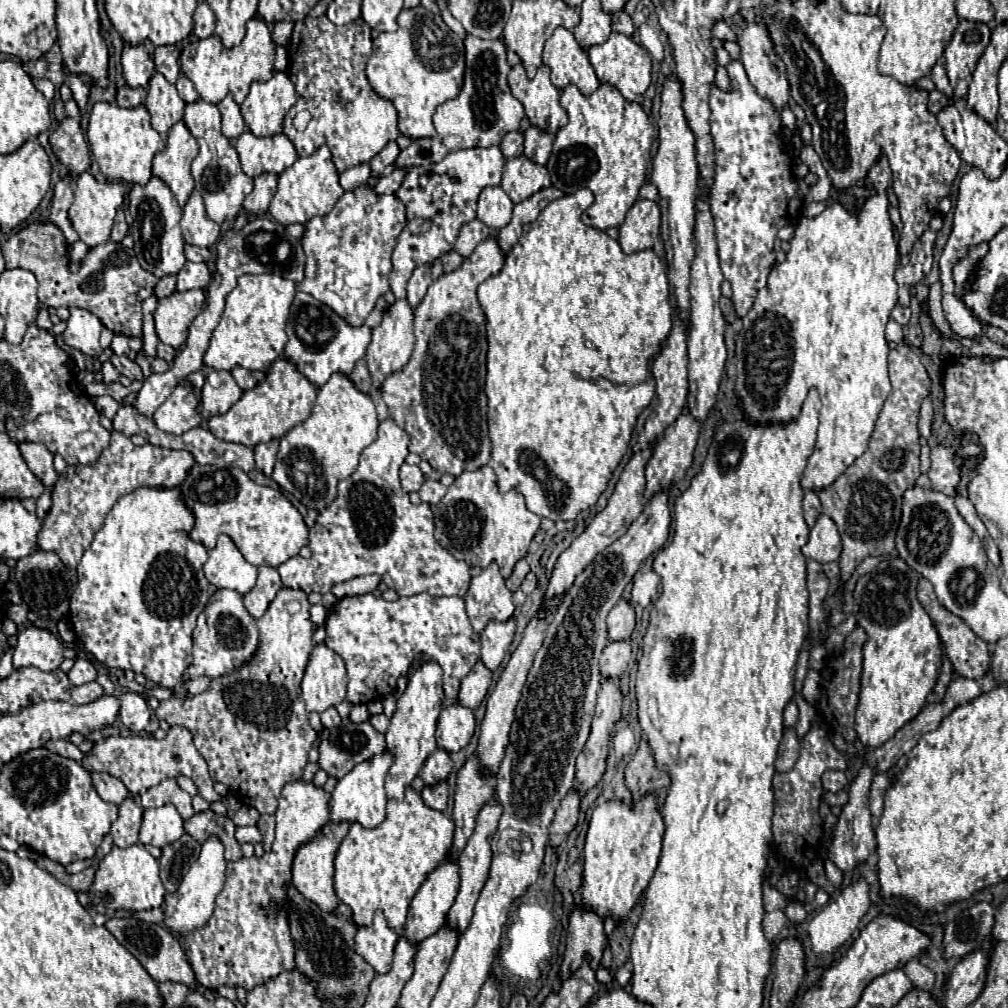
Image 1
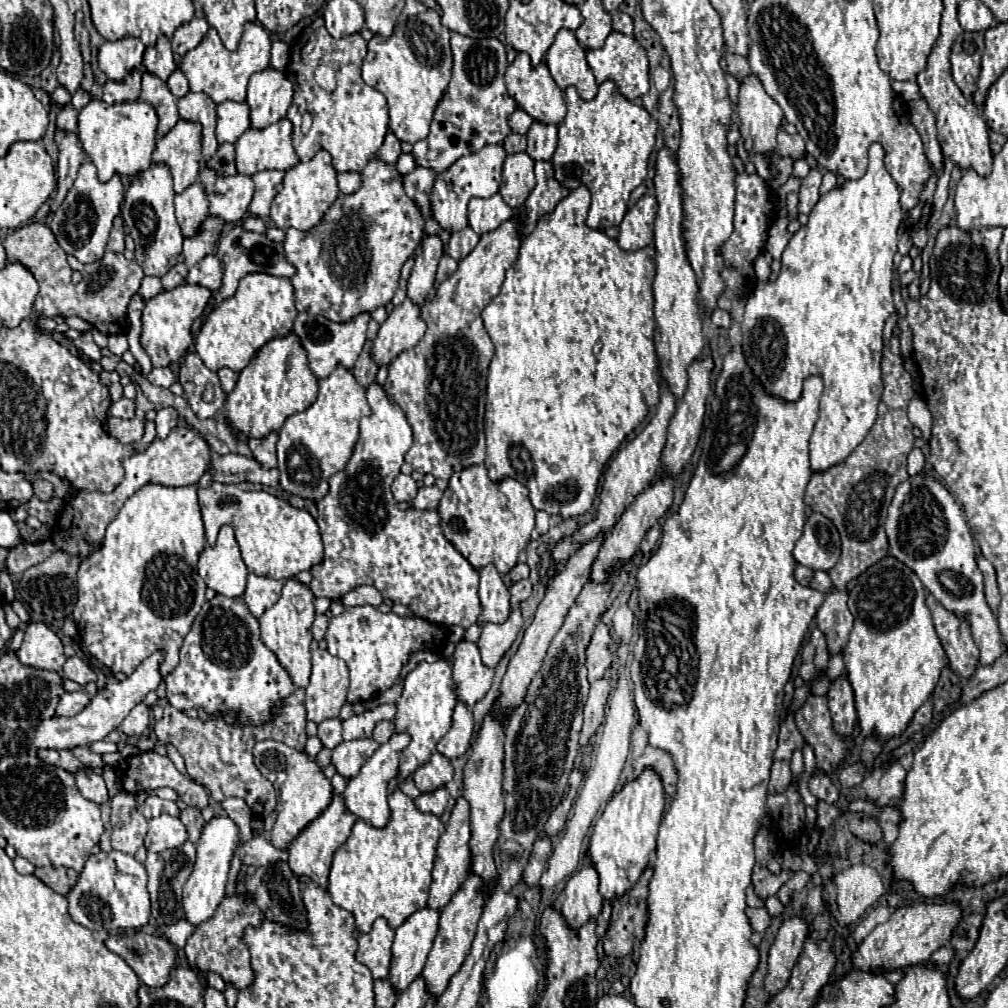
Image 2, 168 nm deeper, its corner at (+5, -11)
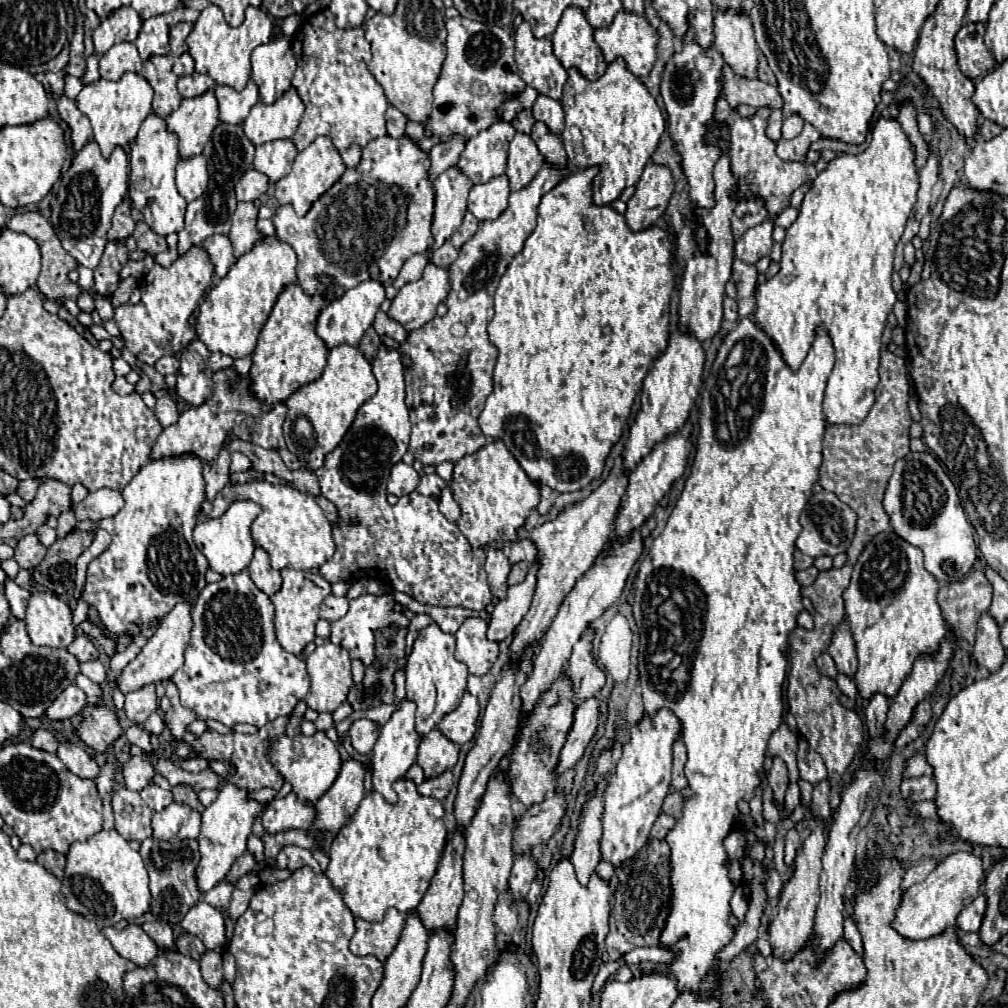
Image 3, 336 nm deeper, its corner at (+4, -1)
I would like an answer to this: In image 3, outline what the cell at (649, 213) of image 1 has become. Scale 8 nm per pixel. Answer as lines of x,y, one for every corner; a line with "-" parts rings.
649,162
641,174
635,194
627,202
627,224
639,232
653,226
665,212
673,194
673,176
667,166

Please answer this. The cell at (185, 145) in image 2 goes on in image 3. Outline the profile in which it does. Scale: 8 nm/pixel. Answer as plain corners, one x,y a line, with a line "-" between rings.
207,90
195,98
183,98
179,108
167,118
167,128
179,136
181,158
191,158
203,152
203,146
211,138
211,132
219,124
215,90

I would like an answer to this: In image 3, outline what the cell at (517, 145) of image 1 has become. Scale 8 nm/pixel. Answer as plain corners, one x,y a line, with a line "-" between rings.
521,110
521,112
515,116
515,120
513,120
511,124
515,126
517,132
525,132
525,134
529,134
529,132
531,132
531,126
535,124
533,112
531,112
531,110

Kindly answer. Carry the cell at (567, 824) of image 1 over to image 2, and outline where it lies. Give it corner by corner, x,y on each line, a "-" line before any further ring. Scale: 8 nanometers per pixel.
540,836
534,844
534,850
530,854
530,860
528,860
528,866
524,868
524,882
528,886
534,886
538,884
542,872
546,870
546,862
552,854
552,838
550,836

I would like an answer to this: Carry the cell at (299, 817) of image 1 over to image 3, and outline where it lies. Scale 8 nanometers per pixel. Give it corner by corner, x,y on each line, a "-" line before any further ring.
315,732
313,736
295,734
293,738
279,736
275,746
269,750
269,756
273,760
273,766
283,774
283,778
291,782
293,790
297,794
303,794
303,798
311,798
311,802
317,802
331,788
341,770
339,750
325,732

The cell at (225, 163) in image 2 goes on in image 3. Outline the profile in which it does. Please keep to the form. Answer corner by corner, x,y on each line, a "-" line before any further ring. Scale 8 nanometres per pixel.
221,122
213,130
213,136
207,142
203,154
207,158
207,168
209,168
209,186
207,186
207,190
197,200
193,200
193,202
187,204
185,226
179,232
179,254
185,254
191,246
201,244
211,234
227,234
229,232
229,228
231,228
231,216
233,216
235,206
237,206
235,184
239,182
239,178
249,168
253,168
255,146
245,136
241,124

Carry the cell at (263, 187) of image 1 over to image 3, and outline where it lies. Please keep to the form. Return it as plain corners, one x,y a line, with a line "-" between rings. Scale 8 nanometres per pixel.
291,138
261,144
255,152
253,168
267,174
271,182
277,182
279,178
283,178
291,170
297,152
299,150
295,148

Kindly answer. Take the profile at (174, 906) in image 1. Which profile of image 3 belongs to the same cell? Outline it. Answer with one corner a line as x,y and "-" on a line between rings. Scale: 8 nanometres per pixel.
225,780
223,788
219,790
217,800
205,808
203,812
203,826
199,836
199,850
201,850
201,862
197,866
197,882
203,892
211,890
215,884
219,884
225,874
229,872
231,864
247,850
247,840
251,836
251,826
255,818
263,814
265,806
249,796
247,790
237,788
229,780

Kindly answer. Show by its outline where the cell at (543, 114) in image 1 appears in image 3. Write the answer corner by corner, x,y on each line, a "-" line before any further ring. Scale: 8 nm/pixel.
521,22
515,30
515,62
519,76
527,86
533,86
539,94
547,94
555,100
561,98
567,70
555,58
551,38
535,38
529,22

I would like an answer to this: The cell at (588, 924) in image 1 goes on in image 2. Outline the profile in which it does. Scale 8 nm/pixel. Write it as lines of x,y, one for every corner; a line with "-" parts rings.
586,866
566,882
562,916
572,930
580,930
590,918
598,918
602,902
604,900
598,892
598,874
592,866

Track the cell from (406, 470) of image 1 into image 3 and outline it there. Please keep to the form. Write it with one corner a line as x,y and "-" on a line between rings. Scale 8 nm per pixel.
397,462
391,468
391,474
387,478
387,494
395,494
397,498
411,494
419,484
419,474
413,466
407,466
405,462

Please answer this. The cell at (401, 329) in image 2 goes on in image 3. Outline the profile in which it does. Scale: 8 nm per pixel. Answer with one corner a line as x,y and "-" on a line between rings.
429,262
417,282
409,282
399,290
387,314
401,322
409,332
417,330
435,318
435,310
445,302
449,290
449,270

